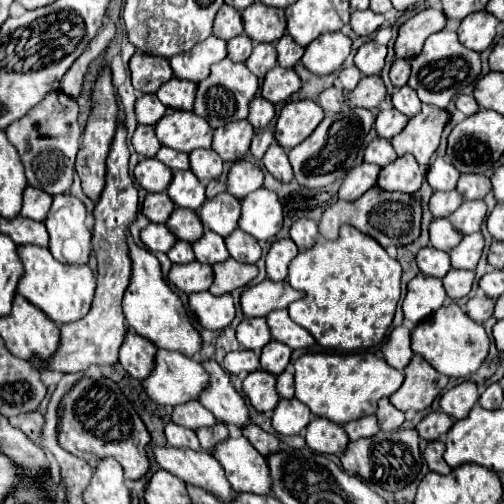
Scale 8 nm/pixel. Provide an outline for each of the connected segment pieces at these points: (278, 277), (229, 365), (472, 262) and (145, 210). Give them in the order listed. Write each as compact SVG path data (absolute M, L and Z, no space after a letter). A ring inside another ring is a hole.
M290 238L276 240L266 256L266 272L272 282L282 282L288 276L288 264L298 254L296 244Z
M236 350L226 354L224 358L224 370L230 374L240 374L240 372L254 372L260 368L258 354L252 350Z
M480 232L464 236L464 240L450 252L452 258L452 268L464 268L464 270L474 270L484 248L484 238Z
M162 192L162 194L148 194L146 200L144 200L144 204L142 204L142 214L150 222L164 224L170 218L170 214L172 214L174 208L176 206L172 204L172 200L170 200L170 196L166 192Z

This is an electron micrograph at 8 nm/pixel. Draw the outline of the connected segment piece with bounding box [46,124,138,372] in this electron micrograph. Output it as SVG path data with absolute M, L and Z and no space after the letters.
M118 124L110 154L106 160L106 188L94 208L94 232L92 248L98 260L98 286L92 302L92 310L78 322L62 326L60 350L48 360L48 370L60 372L84 372L88 366L112 366L118 362L118 350L128 332L126 318L122 312L122 296L130 284L130 256L128 256L128 230L136 220L138 212L138 190L128 174L130 152L126 146L126 126Z

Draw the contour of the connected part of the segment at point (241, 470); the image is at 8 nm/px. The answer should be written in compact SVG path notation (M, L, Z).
M228 438L220 442L212 456L224 466L226 478L236 492L272 494L272 478L268 476L266 458L244 438Z

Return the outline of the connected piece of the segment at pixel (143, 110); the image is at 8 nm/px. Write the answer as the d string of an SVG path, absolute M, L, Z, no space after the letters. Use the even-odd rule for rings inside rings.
M144 94L136 100L136 118L138 124L154 126L166 114L166 106L160 104L156 94Z

